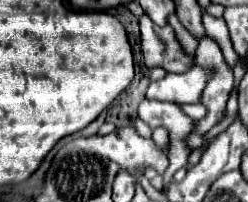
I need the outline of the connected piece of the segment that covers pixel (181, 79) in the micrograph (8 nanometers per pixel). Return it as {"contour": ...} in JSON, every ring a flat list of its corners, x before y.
{"contour":[[194,65,186,73,166,73,164,79,150,83,146,97,182,105,200,103,202,87,206,87,206,79,210,79,210,75,214,75,210,67,198,67,198,65]]}

